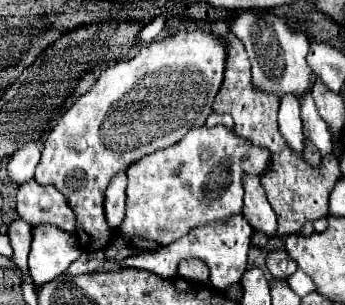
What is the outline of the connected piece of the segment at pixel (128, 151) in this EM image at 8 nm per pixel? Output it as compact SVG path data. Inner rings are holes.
M192 30L166 36L144 46L132 60L124 60L106 68L96 84L84 96L80 96L76 104L52 128L42 150L42 160L36 168L36 182L54 186L64 194L68 204L72 204L76 214L76 238L82 250L96 252L110 244L112 230L104 216L104 192L114 174L128 168L132 162L146 154L176 144L190 128L202 126L212 112L212 102L222 86L224 70L226 42L222 42L220 36L208 30Z

